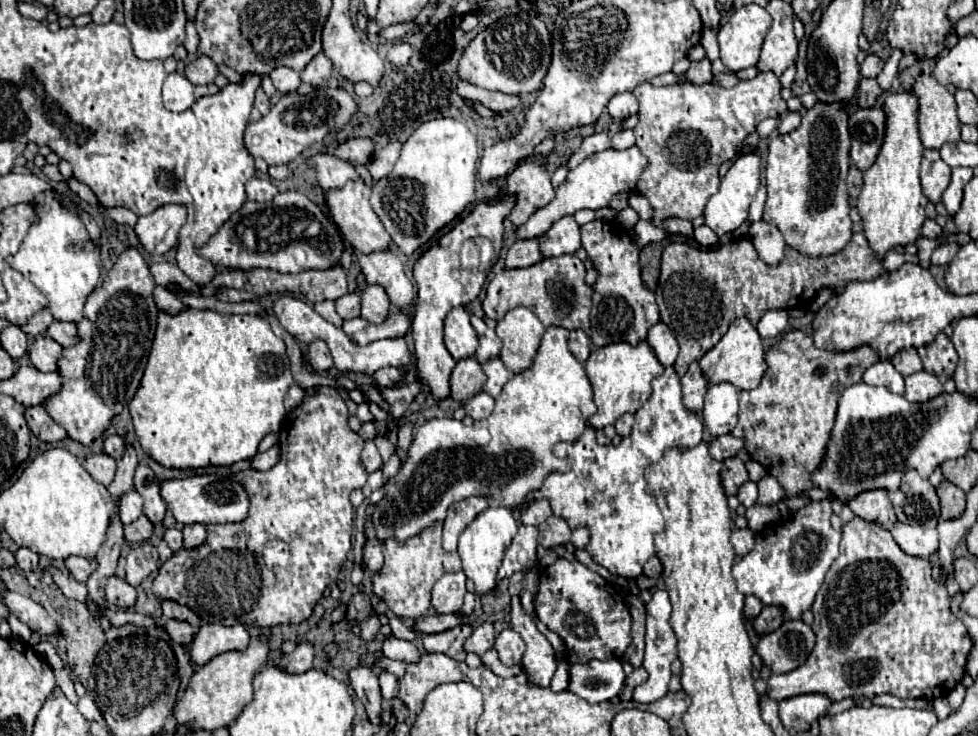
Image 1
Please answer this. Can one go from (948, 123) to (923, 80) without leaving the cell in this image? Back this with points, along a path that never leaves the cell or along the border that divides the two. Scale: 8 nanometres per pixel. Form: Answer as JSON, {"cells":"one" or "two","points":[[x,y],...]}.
{"cells":"one","points":[[936,102]]}

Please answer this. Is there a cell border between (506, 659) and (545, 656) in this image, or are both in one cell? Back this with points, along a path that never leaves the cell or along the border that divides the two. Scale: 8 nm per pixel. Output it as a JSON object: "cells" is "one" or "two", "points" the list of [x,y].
{"cells":"two","points":[[511,627],[521,636],[521,639],[523,639],[526,645],[526,651],[523,655],[523,658],[521,659],[520,664]]}

